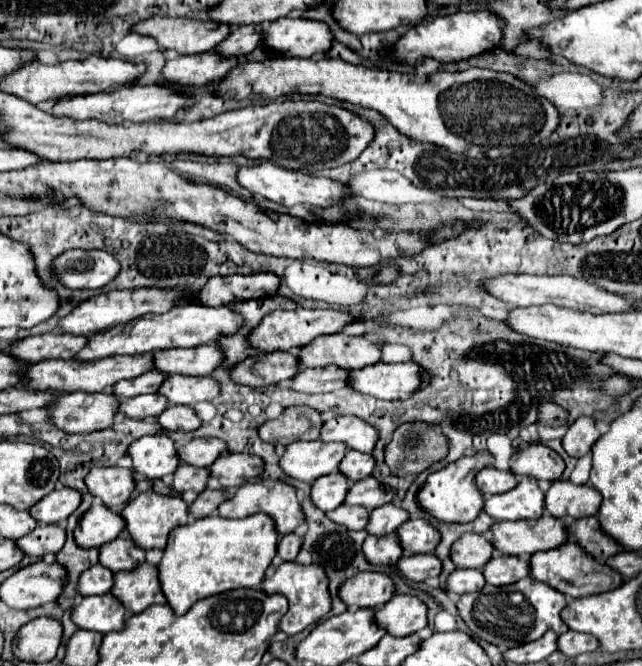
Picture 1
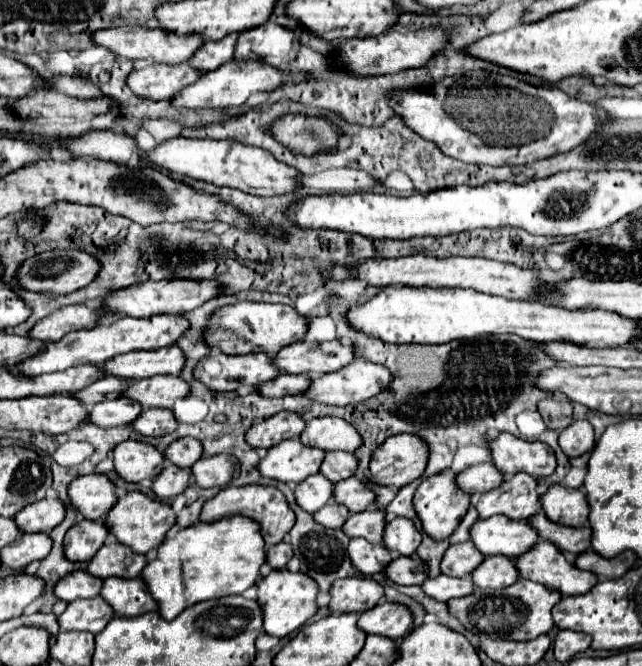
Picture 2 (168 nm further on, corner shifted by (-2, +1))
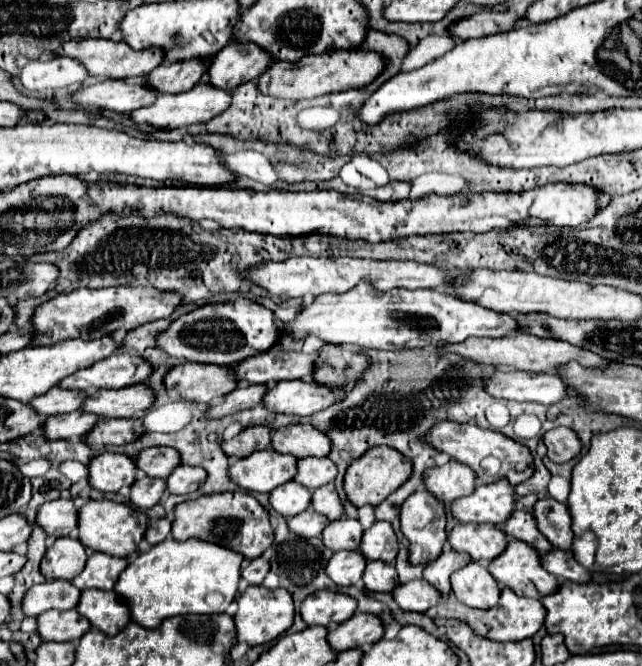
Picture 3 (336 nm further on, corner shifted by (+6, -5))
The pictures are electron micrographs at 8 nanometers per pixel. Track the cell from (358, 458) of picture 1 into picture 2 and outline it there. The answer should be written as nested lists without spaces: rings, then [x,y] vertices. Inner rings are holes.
[[[326,451],[324,455],[324,461],[322,461],[322,467],[320,467],[320,473],[332,481],[332,483],[338,483],[342,479],[348,479],[354,475],[356,471],[356,457],[352,453],[346,453],[346,451]]]

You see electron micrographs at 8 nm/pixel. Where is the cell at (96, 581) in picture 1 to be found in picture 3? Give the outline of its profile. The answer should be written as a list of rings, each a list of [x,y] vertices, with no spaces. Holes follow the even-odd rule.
[[[54,579],[54,581],[44,581],[40,585],[34,585],[22,601],[22,609],[28,617],[36,617],[44,611],[58,609],[74,609],[80,601],[80,589],[74,587],[70,581],[64,579]]]

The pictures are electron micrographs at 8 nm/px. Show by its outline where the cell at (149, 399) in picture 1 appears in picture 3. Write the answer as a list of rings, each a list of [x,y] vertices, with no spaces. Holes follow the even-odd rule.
[[[78,409],[58,417],[48,417],[44,433],[50,439],[72,439],[72,437],[82,439],[86,437],[86,433],[90,433],[90,429],[94,429],[98,421],[104,421],[104,417],[94,417],[94,413]]]

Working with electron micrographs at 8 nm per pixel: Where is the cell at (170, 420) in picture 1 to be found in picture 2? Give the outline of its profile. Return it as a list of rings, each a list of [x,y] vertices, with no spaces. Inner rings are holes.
[[[146,409],[142,411],[130,427],[146,437],[160,437],[176,429],[176,419],[172,411],[162,411],[162,409]]]

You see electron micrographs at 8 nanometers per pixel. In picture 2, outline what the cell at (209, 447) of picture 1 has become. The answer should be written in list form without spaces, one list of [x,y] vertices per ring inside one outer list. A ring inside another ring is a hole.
[[[192,437],[176,439],[164,451],[164,459],[182,469],[190,469],[200,457],[202,457],[202,443]]]

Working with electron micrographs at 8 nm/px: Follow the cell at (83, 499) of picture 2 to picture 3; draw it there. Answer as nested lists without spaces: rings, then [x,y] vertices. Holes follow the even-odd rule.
[[[60,497],[56,501],[44,503],[38,509],[36,519],[44,531],[48,533],[48,539],[68,537],[78,529],[78,509],[74,505],[72,497]]]

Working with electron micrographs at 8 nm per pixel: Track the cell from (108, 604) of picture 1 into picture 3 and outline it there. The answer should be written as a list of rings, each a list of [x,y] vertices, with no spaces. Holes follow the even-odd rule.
[[[76,609],[70,611],[46,611],[38,617],[38,633],[42,641],[78,641],[88,629],[90,621]]]

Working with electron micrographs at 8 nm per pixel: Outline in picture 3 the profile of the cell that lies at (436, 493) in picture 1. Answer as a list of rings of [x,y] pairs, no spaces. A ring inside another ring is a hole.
[[[428,491],[412,493],[400,511],[402,533],[410,541],[410,561],[434,561],[446,543],[446,509]]]

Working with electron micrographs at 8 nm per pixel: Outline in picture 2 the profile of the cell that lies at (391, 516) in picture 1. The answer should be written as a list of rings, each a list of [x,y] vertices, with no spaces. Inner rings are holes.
[[[368,507],[366,511],[360,513],[352,513],[346,523],[342,525],[342,531],[354,539],[354,537],[362,537],[370,543],[382,543],[382,535],[384,535],[384,527],[386,527],[386,517],[384,511],[378,511],[376,507]]]

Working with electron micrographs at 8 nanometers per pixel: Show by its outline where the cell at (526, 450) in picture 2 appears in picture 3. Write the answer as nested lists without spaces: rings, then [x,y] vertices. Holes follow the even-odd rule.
[[[442,421],[432,429],[432,433],[428,435],[428,441],[436,449],[448,453],[452,459],[472,467],[478,477],[478,485],[494,483],[500,477],[506,477],[512,485],[518,485],[518,483],[524,483],[526,479],[530,479],[534,473],[534,457],[532,457],[530,449],[514,439],[508,439],[506,435],[502,435],[498,431],[482,429],[476,425],[460,425],[460,423]]]

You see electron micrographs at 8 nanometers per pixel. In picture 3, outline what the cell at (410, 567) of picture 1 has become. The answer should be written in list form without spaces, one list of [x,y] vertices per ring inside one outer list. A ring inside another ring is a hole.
[[[368,561],[366,571],[364,571],[364,583],[368,591],[382,591],[382,593],[392,593],[398,585],[398,573],[394,565],[384,563],[384,561]]]

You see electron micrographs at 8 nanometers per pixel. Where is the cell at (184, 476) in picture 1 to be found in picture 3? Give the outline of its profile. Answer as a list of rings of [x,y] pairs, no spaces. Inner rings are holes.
[[[140,473],[132,485],[130,501],[138,509],[150,509],[156,503],[160,503],[164,493],[166,493],[166,481],[164,479],[152,479],[152,477]]]

